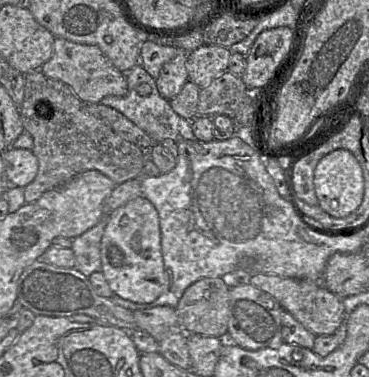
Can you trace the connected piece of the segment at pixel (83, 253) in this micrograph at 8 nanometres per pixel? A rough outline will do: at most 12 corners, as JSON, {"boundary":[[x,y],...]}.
{"boundary":[[109,216],[72,240],[74,267],[101,271],[100,243]]}

